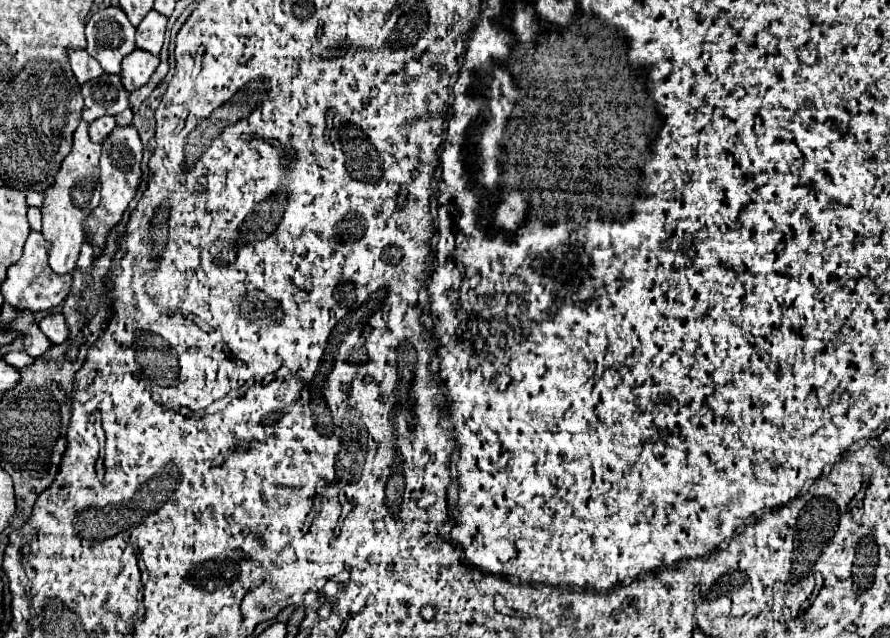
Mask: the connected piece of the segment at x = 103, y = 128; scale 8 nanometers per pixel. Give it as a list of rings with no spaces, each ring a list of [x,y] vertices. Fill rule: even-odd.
[[[103,115],[99,119],[95,119],[91,125],[89,125],[89,135],[91,135],[91,141],[93,143],[101,143],[103,137],[107,137],[107,133],[111,133],[111,129],[115,127],[115,119],[111,115]]]

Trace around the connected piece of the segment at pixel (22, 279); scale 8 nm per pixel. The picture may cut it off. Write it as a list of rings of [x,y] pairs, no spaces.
[[[31,229],[29,233],[31,245],[25,245],[25,251],[21,259],[7,269],[7,279],[1,285],[1,293],[5,303],[29,311],[53,311],[63,303],[71,289],[71,275],[59,275],[51,269],[49,265],[49,251],[51,251],[51,241],[43,237],[41,231]]]

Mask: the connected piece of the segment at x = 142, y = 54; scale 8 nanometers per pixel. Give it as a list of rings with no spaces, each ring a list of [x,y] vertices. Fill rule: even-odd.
[[[143,49],[131,51],[123,59],[123,71],[121,71],[121,81],[127,91],[135,91],[141,85],[149,81],[149,77],[155,73],[159,65],[159,57],[153,53],[147,53]]]

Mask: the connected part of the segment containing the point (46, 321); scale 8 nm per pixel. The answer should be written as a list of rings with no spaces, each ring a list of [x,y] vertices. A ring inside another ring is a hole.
[[[47,313],[41,321],[39,321],[39,329],[47,335],[47,339],[51,343],[63,343],[67,339],[67,327],[63,321],[63,315],[57,313]]]

